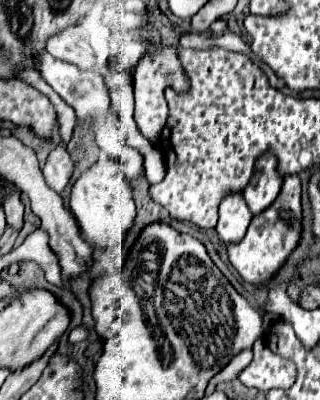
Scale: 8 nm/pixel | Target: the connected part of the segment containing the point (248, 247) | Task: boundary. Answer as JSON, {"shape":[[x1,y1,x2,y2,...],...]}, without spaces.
{"shape":[[285,176,277,200,269,208,253,216,245,238,227,244,229,262,245,282,251,284,267,282,277,272,277,268,287,260,291,250,297,246,299,232,301,232,301,182,297,176]]}

